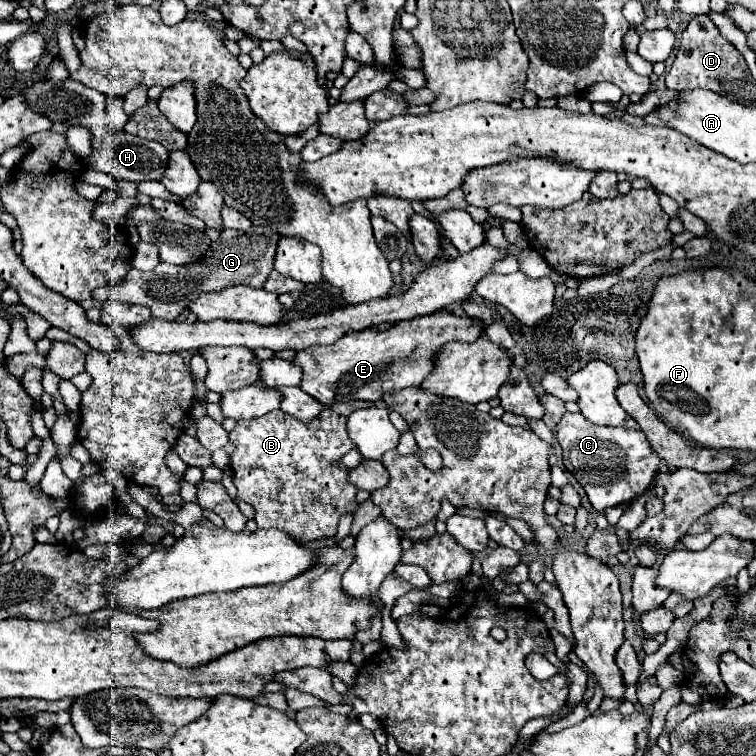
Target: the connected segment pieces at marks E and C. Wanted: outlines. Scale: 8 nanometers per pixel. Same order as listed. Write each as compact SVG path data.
M442 309L434 315L400 321L386 331L372 327L358 333L346 333L332 345L298 351L292 363L302 367L302 381L298 387L326 407L354 399L380 401L386 393L418 387L426 377L426 371L430 371L430 351L438 351L438 347L448 341L472 343L480 333L482 323L474 323L474 319L468 319L466 315L462 317Z
M564 413L556 425L556 437L562 447L566 469L576 477L586 491L588 501L600 513L608 507L636 499L652 485L654 473L658 471L660 459L642 431L592 425L582 413Z

